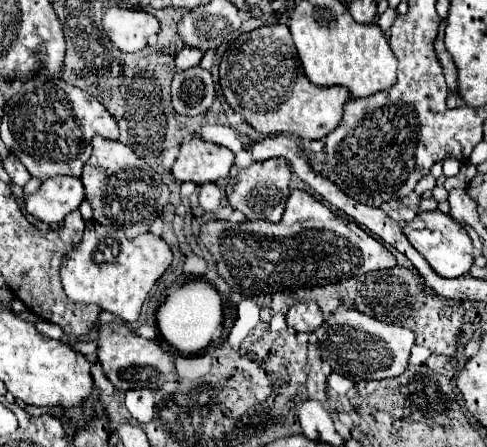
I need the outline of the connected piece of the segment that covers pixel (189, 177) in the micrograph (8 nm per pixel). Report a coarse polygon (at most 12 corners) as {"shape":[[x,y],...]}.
{"shape":[[192,138],[172,166],[178,182],[206,184],[234,166],[228,148]]}

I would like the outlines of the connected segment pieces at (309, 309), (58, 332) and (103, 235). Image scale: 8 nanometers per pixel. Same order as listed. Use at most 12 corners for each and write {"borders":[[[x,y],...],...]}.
{"borders":[[[298,302],[286,312],[296,332],[314,332],[322,312],[314,302]],[[38,320],[36,328],[42,334],[62,340],[62,328],[52,322]],[[90,222],[64,258],[70,300],[136,322],[172,252]]]}

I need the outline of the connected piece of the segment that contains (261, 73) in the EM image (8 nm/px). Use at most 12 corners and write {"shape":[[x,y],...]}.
{"shape":[[286,24],[236,36],[220,88],[260,134],[322,140],[346,88],[306,78]]}

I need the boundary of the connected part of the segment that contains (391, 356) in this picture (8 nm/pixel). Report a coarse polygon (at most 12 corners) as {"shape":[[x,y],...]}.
{"shape":[[334,310],[314,334],[354,382],[408,366],[412,330]]}

